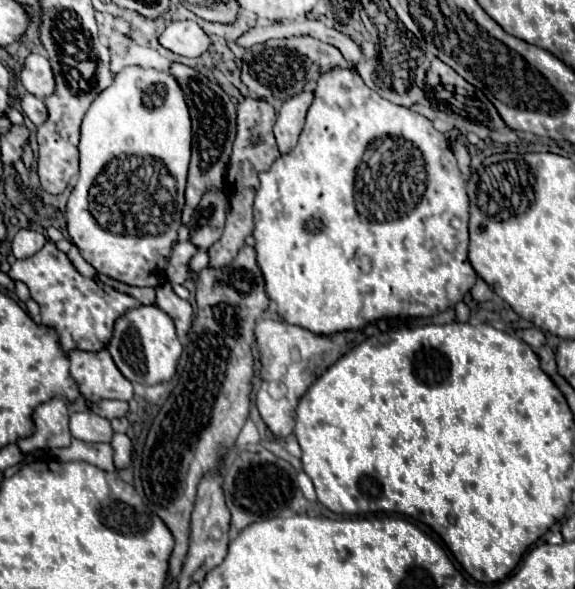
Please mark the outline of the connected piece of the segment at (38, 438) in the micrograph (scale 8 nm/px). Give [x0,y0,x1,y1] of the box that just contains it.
[17,397,71,453]

